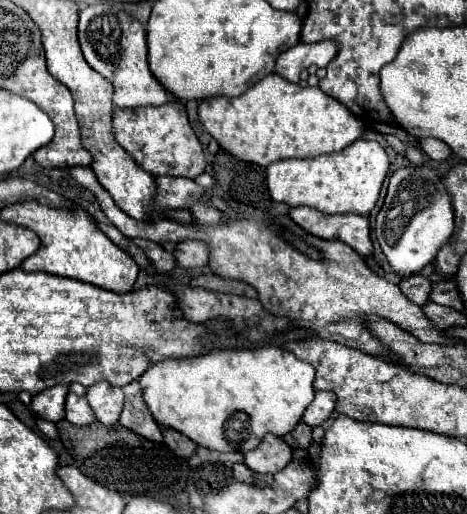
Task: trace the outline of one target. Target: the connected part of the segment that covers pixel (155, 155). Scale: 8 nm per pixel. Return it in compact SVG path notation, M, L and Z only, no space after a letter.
M169 100L161 106L151 108L113 108L113 134L115 140L135 158L135 162L153 176L185 176L195 178L205 170L203 148L193 134L185 104L179 100Z

